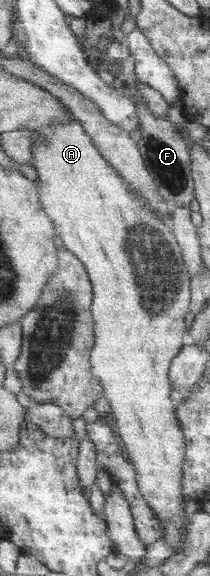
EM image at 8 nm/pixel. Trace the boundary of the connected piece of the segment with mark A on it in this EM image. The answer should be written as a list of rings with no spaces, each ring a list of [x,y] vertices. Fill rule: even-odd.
[[[70,111],[70,119],[67,124],[55,124],[55,135],[43,136],[39,138],[39,135],[35,135],[34,155],[35,155],[35,168],[39,174],[39,187],[42,189],[42,201],[46,211],[50,213],[50,216],[54,219],[56,227],[58,228],[58,235],[60,240],[63,240],[64,245],[71,251],[75,252],[75,255],[83,261],[87,270],[90,273],[91,280],[94,282],[94,320],[96,323],[96,346],[92,352],[92,359],[94,364],[94,374],[101,379],[103,387],[106,387],[106,397],[111,404],[112,411],[110,417],[116,419],[119,435],[126,444],[127,455],[133,460],[136,467],[137,480],[139,487],[141,487],[142,495],[148,500],[153,510],[157,512],[158,519],[162,520],[162,526],[166,527],[163,539],[167,545],[171,547],[175,554],[178,554],[184,542],[186,541],[186,526],[189,521],[185,517],[184,510],[184,495],[182,494],[182,477],[183,470],[182,465],[185,461],[185,432],[182,430],[182,426],[179,423],[178,417],[175,417],[175,403],[171,401],[169,393],[171,393],[171,383],[167,379],[167,373],[170,373],[169,363],[177,357],[179,349],[183,343],[183,333],[185,333],[185,315],[189,311],[189,277],[187,277],[187,266],[183,260],[182,249],[172,232],[172,229],[167,221],[161,220],[157,216],[156,212],[153,212],[148,208],[148,205],[141,203],[134,197],[134,193],[130,191],[129,184],[126,179],[123,178],[121,172],[114,167],[113,164],[107,160],[107,157],[103,156],[103,153],[99,151],[98,145],[87,134],[85,126],[74,117],[74,114]],[[143,303],[175,303],[175,305],[143,305]],[[149,309],[151,311],[157,311],[157,315],[167,315],[167,317],[157,317],[157,319],[171,319],[171,321],[147,321],[149,319]]]

